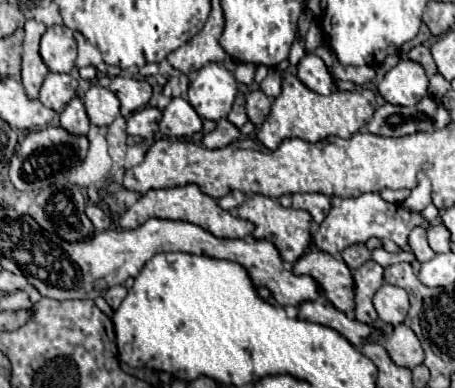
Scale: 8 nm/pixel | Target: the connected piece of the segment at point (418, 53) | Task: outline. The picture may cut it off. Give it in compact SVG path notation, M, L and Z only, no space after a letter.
M419 45L419 47L413 47L407 55L403 55L403 57L407 57L407 59L413 59L413 61L417 61L417 63L421 63L423 65L423 69L425 69L425 73L431 77L431 75L437 75L437 65L433 65L433 57L431 57L431 51L429 51L429 47L425 47L425 45Z

